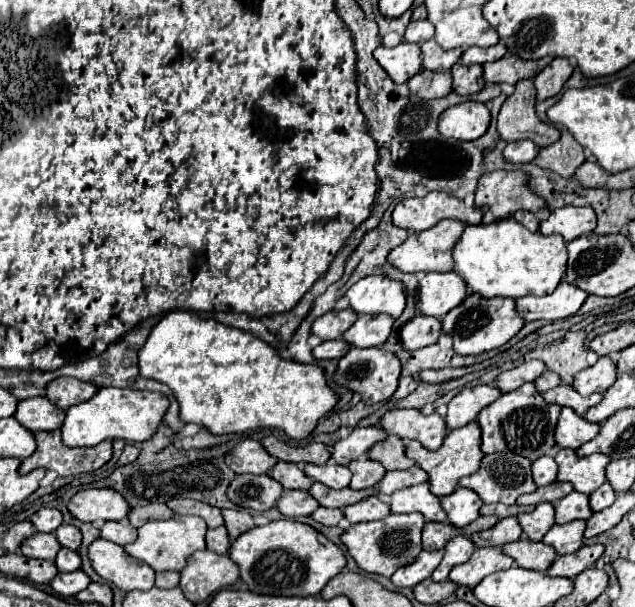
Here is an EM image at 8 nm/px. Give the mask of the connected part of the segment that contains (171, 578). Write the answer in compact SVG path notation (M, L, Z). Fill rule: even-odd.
M157 572L155 588L175 588L179 584L179 572Z

